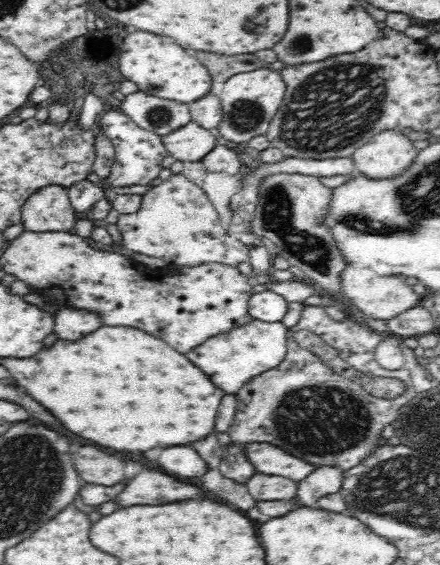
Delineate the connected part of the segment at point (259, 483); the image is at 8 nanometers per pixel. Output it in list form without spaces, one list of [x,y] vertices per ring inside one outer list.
[[[255,474],[247,482],[247,488],[255,500],[289,500],[295,498],[297,492],[297,484],[293,480],[265,474]]]

